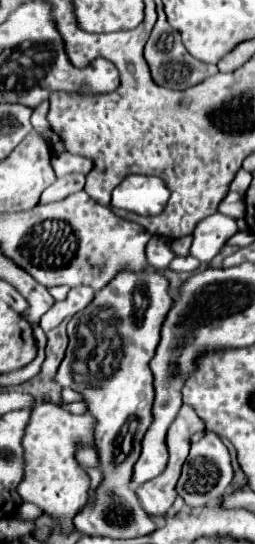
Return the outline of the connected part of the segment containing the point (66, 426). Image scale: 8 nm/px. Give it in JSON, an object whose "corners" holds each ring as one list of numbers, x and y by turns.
{"corners":[[42,402,34,408,32,412,32,418,26,426,26,434,24,434,24,450,26,450,26,476,24,480,20,482,18,486,18,494,26,500,26,502,34,502,38,504,44,514,50,514,54,516,64,528,72,528,72,518,74,514,86,504,88,500,88,486,90,486,90,478,88,478,88,472,78,464,76,460,76,450,78,446,90,446,90,448,96,448,94,444,94,426,96,426,96,420,92,414,82,414,82,416,76,416,76,414,70,414,66,408,62,406,56,406,52,402]]}

